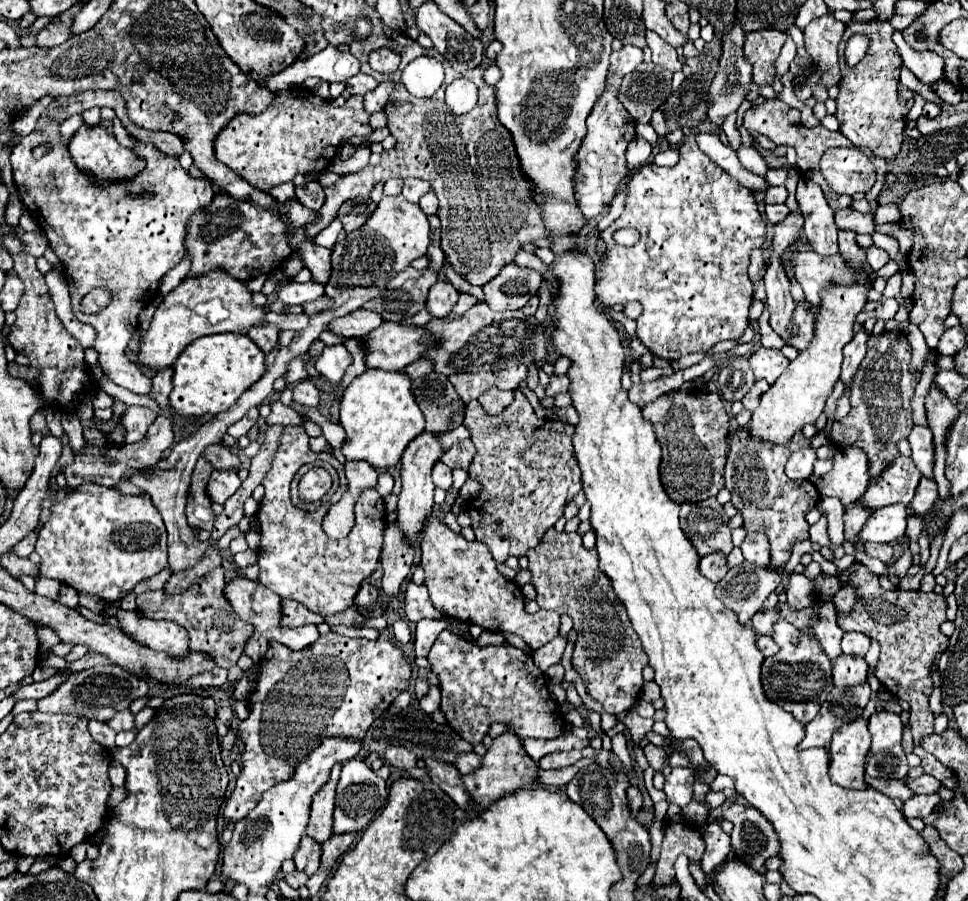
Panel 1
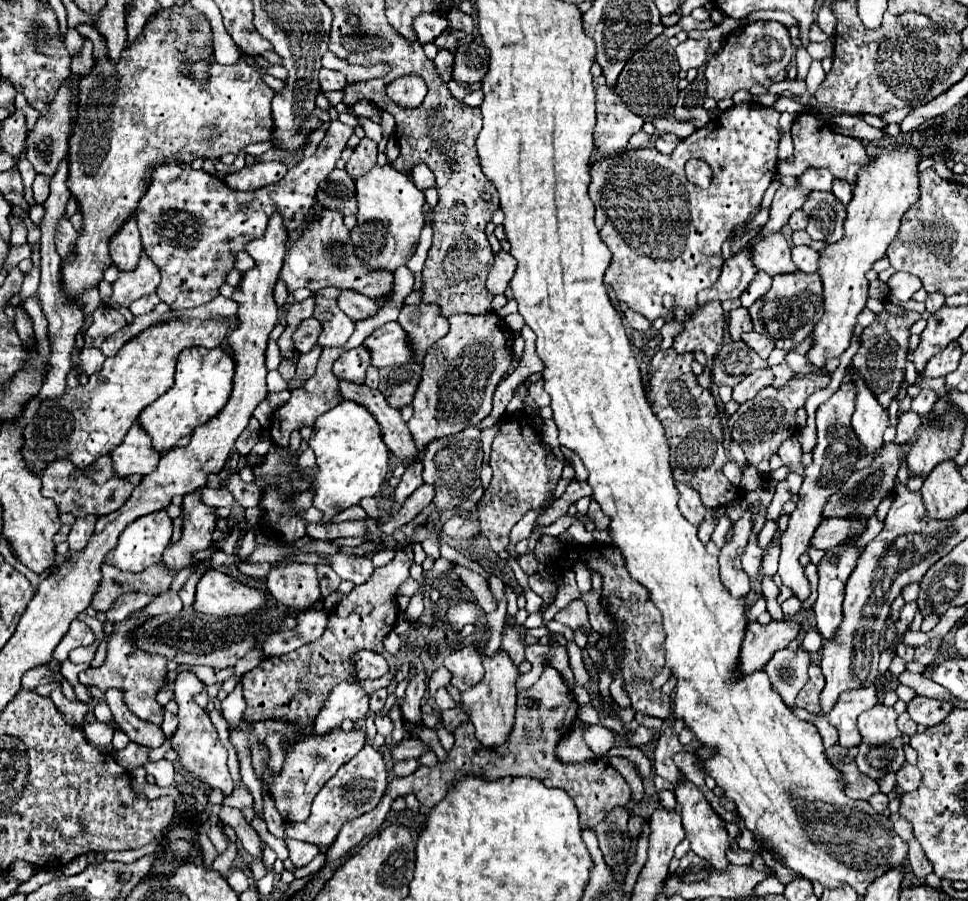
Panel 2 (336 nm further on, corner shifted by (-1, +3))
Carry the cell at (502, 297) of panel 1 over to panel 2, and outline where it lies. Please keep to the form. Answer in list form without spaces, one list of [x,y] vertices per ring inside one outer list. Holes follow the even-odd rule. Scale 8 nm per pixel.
[[[499,251],[499,253],[495,255],[493,269],[491,269],[489,277],[487,277],[487,289],[489,289],[493,295],[503,293],[503,291],[509,287],[509,281],[513,279],[515,269],[517,269],[517,261],[513,259],[513,255],[509,255],[509,253],[505,253],[505,251]]]

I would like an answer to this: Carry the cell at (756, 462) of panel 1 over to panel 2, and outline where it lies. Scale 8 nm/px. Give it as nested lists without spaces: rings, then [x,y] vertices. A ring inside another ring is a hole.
[[[827,373],[823,375],[795,375],[791,381],[787,381],[783,387],[775,389],[775,387],[765,387],[761,389],[755,399],[743,403],[727,421],[729,429],[731,429],[731,437],[735,443],[739,443],[745,451],[745,457],[747,461],[757,467],[763,459],[769,459],[777,449],[779,445],[793,437],[795,431],[797,431],[797,425],[795,425],[795,413],[799,407],[805,405],[807,397],[811,393],[815,393],[817,389],[823,389],[827,387],[831,381],[831,377]]]

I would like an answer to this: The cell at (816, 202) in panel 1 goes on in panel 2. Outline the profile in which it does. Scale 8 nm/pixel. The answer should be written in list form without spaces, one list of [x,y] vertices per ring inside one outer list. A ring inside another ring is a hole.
[[[807,245],[793,247],[793,263],[803,273],[815,273],[817,263],[819,263],[819,251],[815,251],[813,247],[807,247]]]

